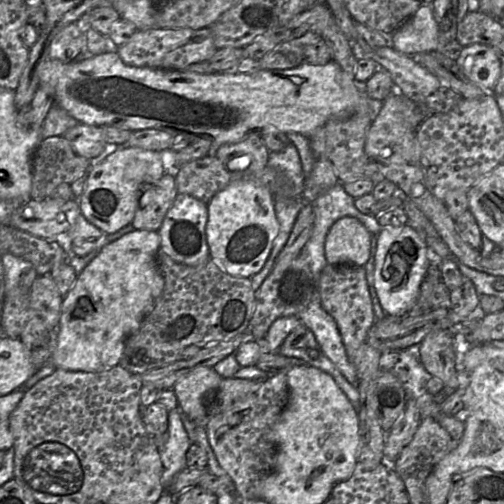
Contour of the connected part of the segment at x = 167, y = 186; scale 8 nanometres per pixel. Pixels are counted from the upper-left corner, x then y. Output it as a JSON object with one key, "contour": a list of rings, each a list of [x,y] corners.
{"contour":[[[174,169],[173,172],[165,172],[155,184],[140,195],[141,199],[131,225],[136,230],[158,231],[177,194]]]}

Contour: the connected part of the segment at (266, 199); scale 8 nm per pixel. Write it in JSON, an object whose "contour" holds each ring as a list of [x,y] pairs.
{"contour":[[[249,178],[233,180],[210,199],[207,212],[209,259],[233,276],[250,278],[257,273],[265,264],[279,230],[270,190]]]}

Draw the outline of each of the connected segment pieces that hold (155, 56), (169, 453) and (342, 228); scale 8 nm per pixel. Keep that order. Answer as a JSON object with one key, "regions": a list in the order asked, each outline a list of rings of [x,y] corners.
{"regions":[[[[151,28],[136,31],[129,41],[115,48],[121,60],[134,67],[148,67],[183,71],[195,63],[208,62],[217,51],[211,28]]],[[[177,409],[167,411],[167,415],[168,438],[163,446],[158,447],[162,465],[161,485],[164,491],[169,491],[175,476],[186,468],[185,454],[190,445],[189,437]]],[[[345,216],[329,229],[324,254],[327,264],[364,266],[369,259],[371,234],[356,218]]]]}

